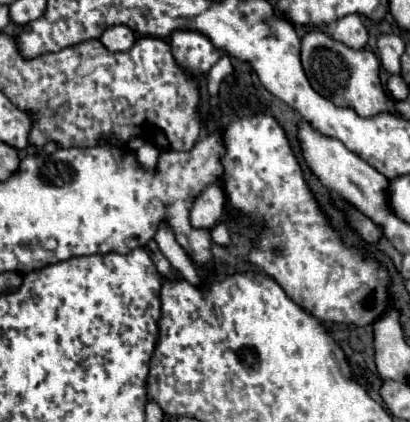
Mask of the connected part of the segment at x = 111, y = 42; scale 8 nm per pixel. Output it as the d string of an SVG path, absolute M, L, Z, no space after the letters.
M112 26L108 30L104 30L104 34L100 36L100 42L110 50L110 52L124 52L130 50L130 46L134 44L136 36L128 26Z

